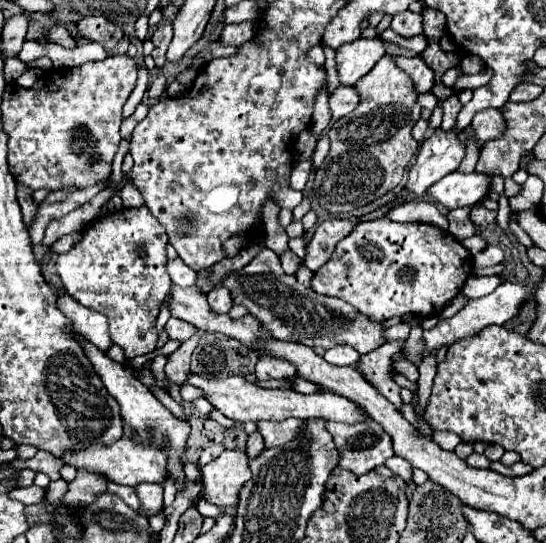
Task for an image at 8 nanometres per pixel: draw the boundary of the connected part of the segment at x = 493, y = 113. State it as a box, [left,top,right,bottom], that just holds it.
[473,108,505,146]

